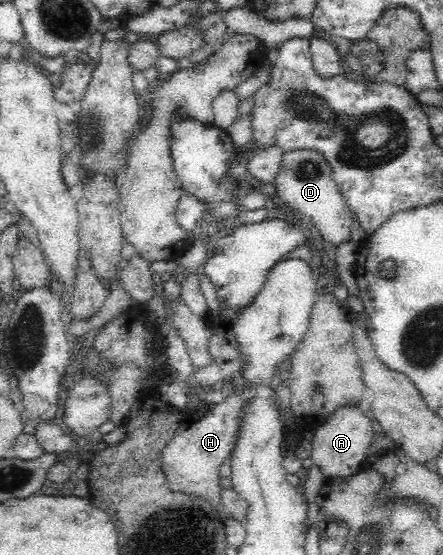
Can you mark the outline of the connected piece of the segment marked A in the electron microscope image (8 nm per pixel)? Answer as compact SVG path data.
M358 406L338 407L326 423L314 429L310 452L313 465L319 467L324 477L332 478L337 484L344 477L361 472L362 464L366 462L366 451L376 439L374 432L377 429L373 419L366 417Z

